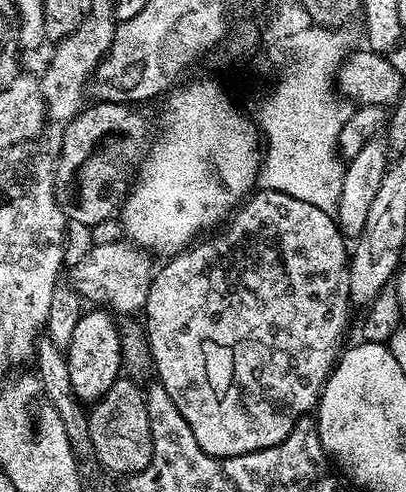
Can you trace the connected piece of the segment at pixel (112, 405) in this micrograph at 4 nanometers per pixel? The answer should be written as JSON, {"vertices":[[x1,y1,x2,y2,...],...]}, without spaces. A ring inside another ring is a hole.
{"vertices":[[122,376,103,392,98,402,88,407,92,457,113,474,138,474,151,460,151,424,147,416,145,390,133,378]]}

